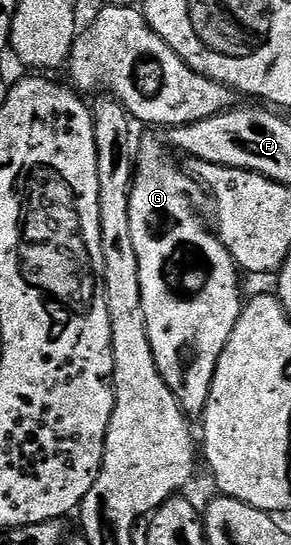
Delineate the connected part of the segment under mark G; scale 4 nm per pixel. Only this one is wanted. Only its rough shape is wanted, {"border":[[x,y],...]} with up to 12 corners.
{"border":[[145,140],[129,192],[155,366],[207,406],[243,295],[193,209],[194,181]]}

